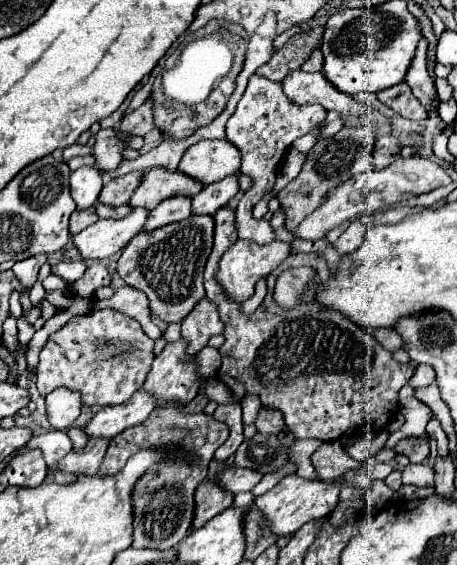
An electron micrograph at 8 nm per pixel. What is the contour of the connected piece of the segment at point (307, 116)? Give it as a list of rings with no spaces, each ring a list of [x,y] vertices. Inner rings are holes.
[[[252,76],[248,80],[246,92],[238,102],[236,112],[226,124],[226,140],[232,142],[242,156],[240,172],[252,178],[252,186],[244,192],[236,208],[236,228],[240,238],[258,240],[258,244],[270,244],[272,240],[276,240],[270,222],[264,219],[254,220],[252,208],[262,200],[262,196],[272,192],[276,182],[276,166],[282,160],[284,152],[292,146],[294,140],[314,130],[318,122],[322,122],[324,118],[326,118],[326,110],[322,106],[300,106],[288,100],[286,94],[282,92],[280,82],[272,82],[262,76]]]

